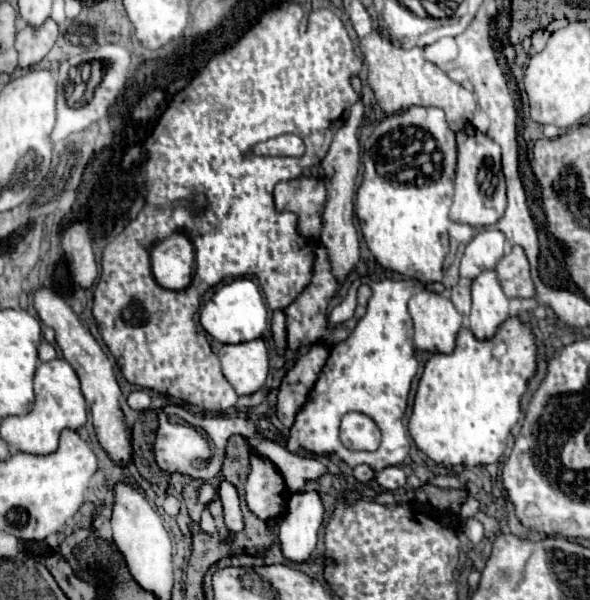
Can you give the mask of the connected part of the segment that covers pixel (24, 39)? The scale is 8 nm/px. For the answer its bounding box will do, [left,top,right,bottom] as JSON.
[16,20,58,68]

